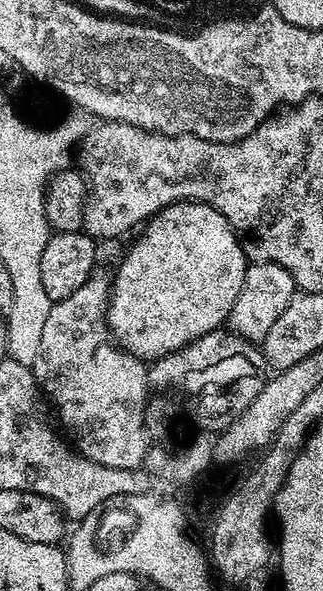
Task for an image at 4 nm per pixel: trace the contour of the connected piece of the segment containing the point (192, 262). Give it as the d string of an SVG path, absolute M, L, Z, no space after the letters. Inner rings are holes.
M175 201L159 209L139 233L140 238L114 269L112 291L108 295L108 328L121 349L141 359L157 359L227 322L234 299L242 291L242 279L250 261L244 258L245 246L232 224L202 201Z

